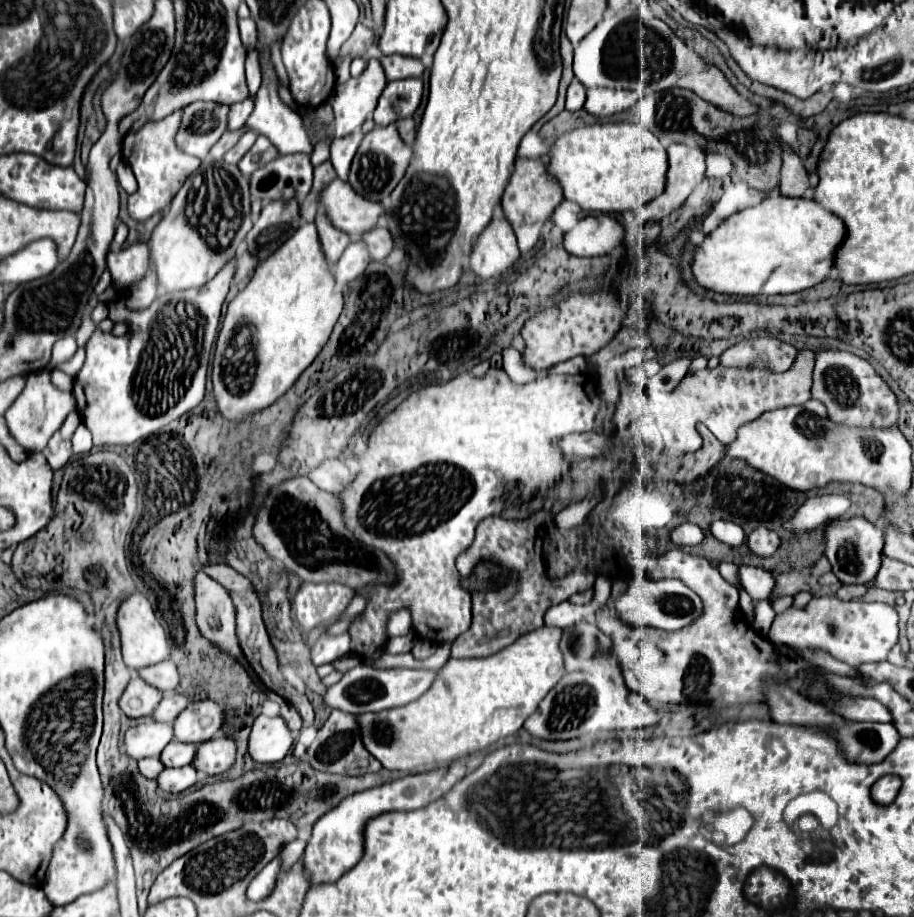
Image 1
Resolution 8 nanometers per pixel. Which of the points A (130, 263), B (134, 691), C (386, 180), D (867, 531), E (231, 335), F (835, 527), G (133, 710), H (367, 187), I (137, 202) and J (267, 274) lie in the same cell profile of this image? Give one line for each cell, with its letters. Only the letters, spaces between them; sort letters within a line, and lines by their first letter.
A
B G
C H
D F
E J
I

